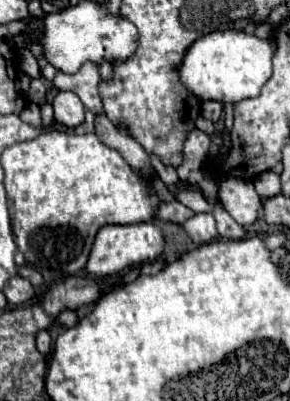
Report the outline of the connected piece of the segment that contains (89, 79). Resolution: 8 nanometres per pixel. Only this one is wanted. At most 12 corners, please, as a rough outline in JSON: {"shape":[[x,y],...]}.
{"shape":[[85,63],[77,73],[57,73],[53,85],[73,91],[93,115],[103,113],[99,71]]}

